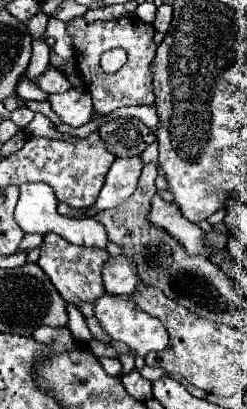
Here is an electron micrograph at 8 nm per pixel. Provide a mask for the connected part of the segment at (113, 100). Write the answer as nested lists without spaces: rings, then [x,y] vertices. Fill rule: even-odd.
[[[81,16],[73,18],[67,22],[67,32],[73,40],[75,48],[75,62],[81,72],[81,78],[93,98],[93,106],[101,114],[111,114],[117,108],[123,106],[133,106],[133,104],[153,104],[153,86],[151,86],[151,76],[149,76],[149,64],[155,58],[155,42],[153,34],[155,28],[151,24],[141,22],[137,16],[123,16],[115,20],[95,20],[95,22],[85,22]],[[111,48],[123,48],[129,56],[129,62],[125,62],[123,68],[119,68],[113,74],[103,72],[99,58],[105,50]]]

